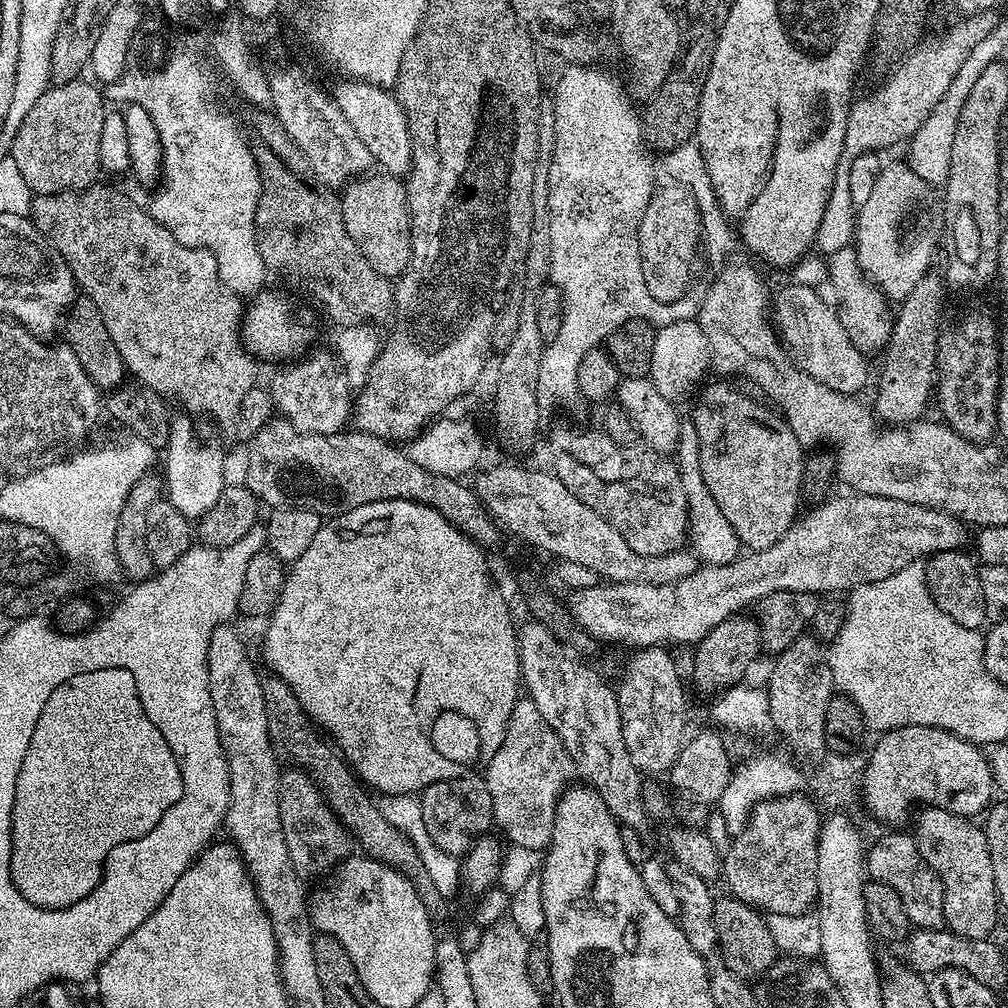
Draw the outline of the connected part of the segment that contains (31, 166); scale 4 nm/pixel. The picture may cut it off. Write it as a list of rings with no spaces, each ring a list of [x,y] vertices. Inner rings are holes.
[[[81,78],[65,84],[52,84],[42,98],[34,102],[30,114],[22,118],[22,126],[18,126],[10,155],[17,162],[19,173],[33,194],[45,196],[55,192],[74,192],[97,183],[100,147],[104,144],[104,100],[100,97],[101,89],[95,83],[87,84],[86,80]]]

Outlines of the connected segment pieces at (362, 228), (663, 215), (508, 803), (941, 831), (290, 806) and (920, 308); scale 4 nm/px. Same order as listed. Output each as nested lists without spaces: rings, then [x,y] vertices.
[[[376,170],[371,174],[349,180],[343,185],[339,201],[346,230],[350,238],[354,238],[366,262],[370,262],[370,266],[374,266],[378,274],[389,278],[399,277],[400,273],[408,268],[412,257],[412,237],[410,217],[406,211],[405,185],[397,177]]]
[[[666,182],[653,192],[639,224],[639,254],[646,288],[658,302],[680,301],[706,269],[700,208],[691,189],[679,182]]]
[[[527,698],[517,699],[507,722],[506,737],[484,770],[495,827],[504,832],[511,845],[547,849],[559,796],[573,781],[574,773],[568,752],[555,739],[537,706]]]
[[[924,806],[915,816],[914,839],[918,854],[922,854],[934,874],[938,874],[944,887],[944,922],[947,931],[971,940],[989,939],[996,928],[998,901],[983,827],[967,816],[956,816],[941,808]]]
[[[295,766],[280,773],[278,814],[282,818],[282,834],[286,834],[286,851],[290,853],[290,862],[297,876],[307,878],[307,876],[321,875],[320,877],[323,877],[341,861],[353,855],[352,834],[330,810],[316,783]]]
[[[926,274],[906,294],[904,300],[899,301],[897,310],[894,312],[892,320],[892,332],[888,335],[888,342],[884,345],[882,359],[884,365],[880,368],[880,381],[876,384],[876,404],[874,403],[874,415],[877,421],[883,422],[888,426],[907,426],[914,421],[921,419],[924,412],[930,408],[930,397],[934,392],[934,377],[936,375],[936,341],[939,339],[939,329],[936,326],[940,320],[940,302],[946,293],[946,284],[939,275]]]

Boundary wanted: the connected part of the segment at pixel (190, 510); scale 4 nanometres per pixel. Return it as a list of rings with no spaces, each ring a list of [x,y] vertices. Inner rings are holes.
[[[179,415],[171,417],[168,429],[168,443],[162,449],[162,460],[164,456],[164,476],[162,475],[162,480],[166,485],[166,498],[174,506],[174,510],[178,510],[186,519],[196,522],[206,514],[206,510],[210,510],[210,506],[214,506],[214,502],[218,502],[218,494],[222,494],[222,490],[226,487],[224,456],[214,445],[203,444],[196,437],[196,432],[192,429],[193,417],[191,415]]]

